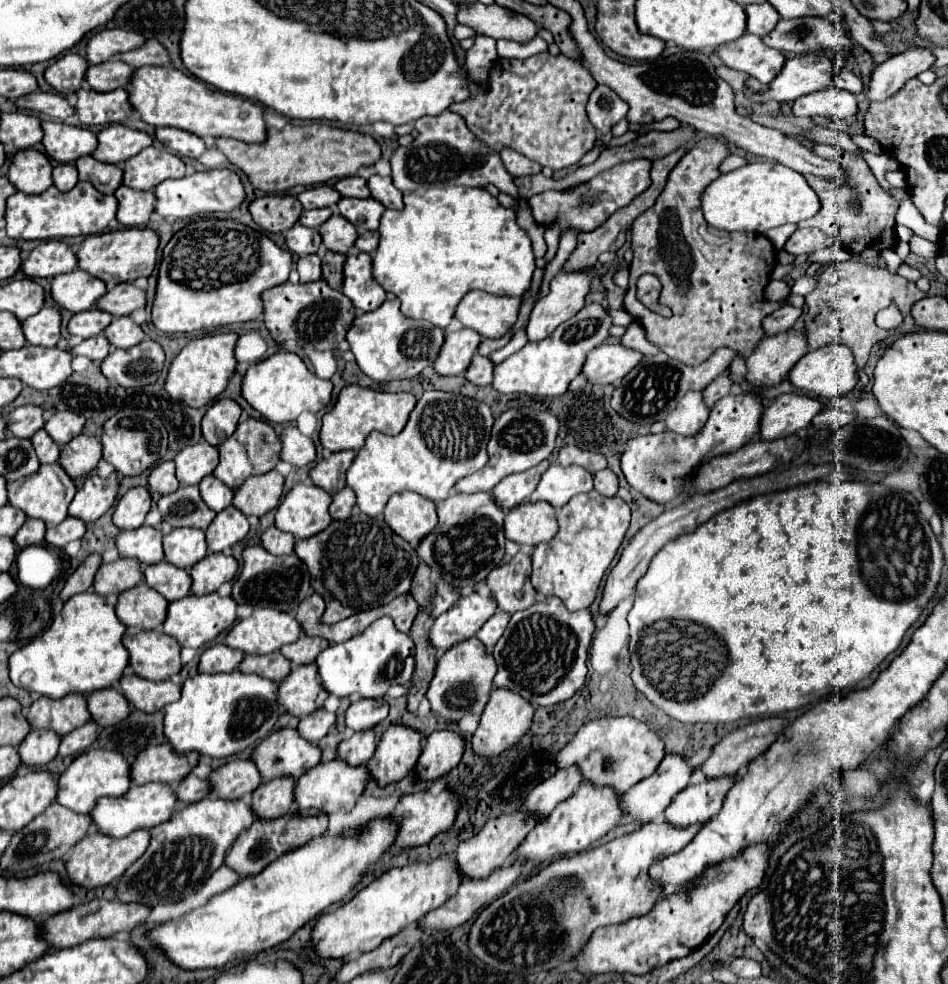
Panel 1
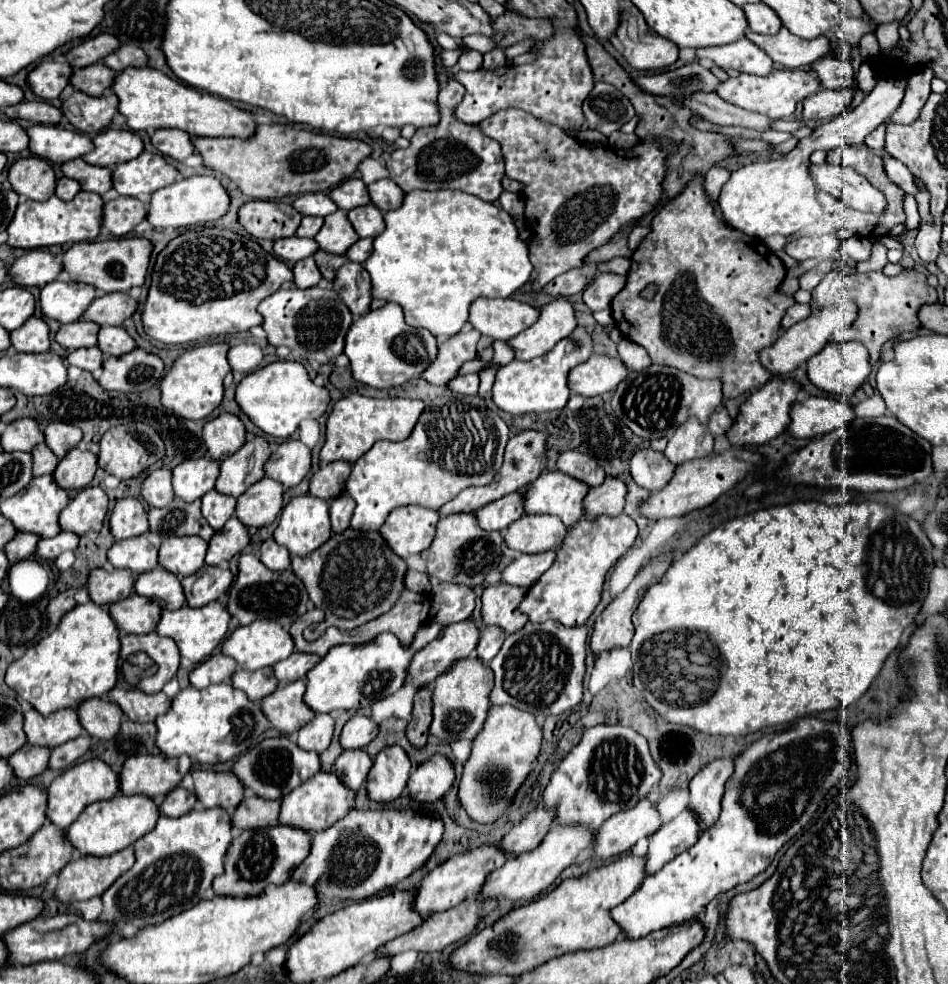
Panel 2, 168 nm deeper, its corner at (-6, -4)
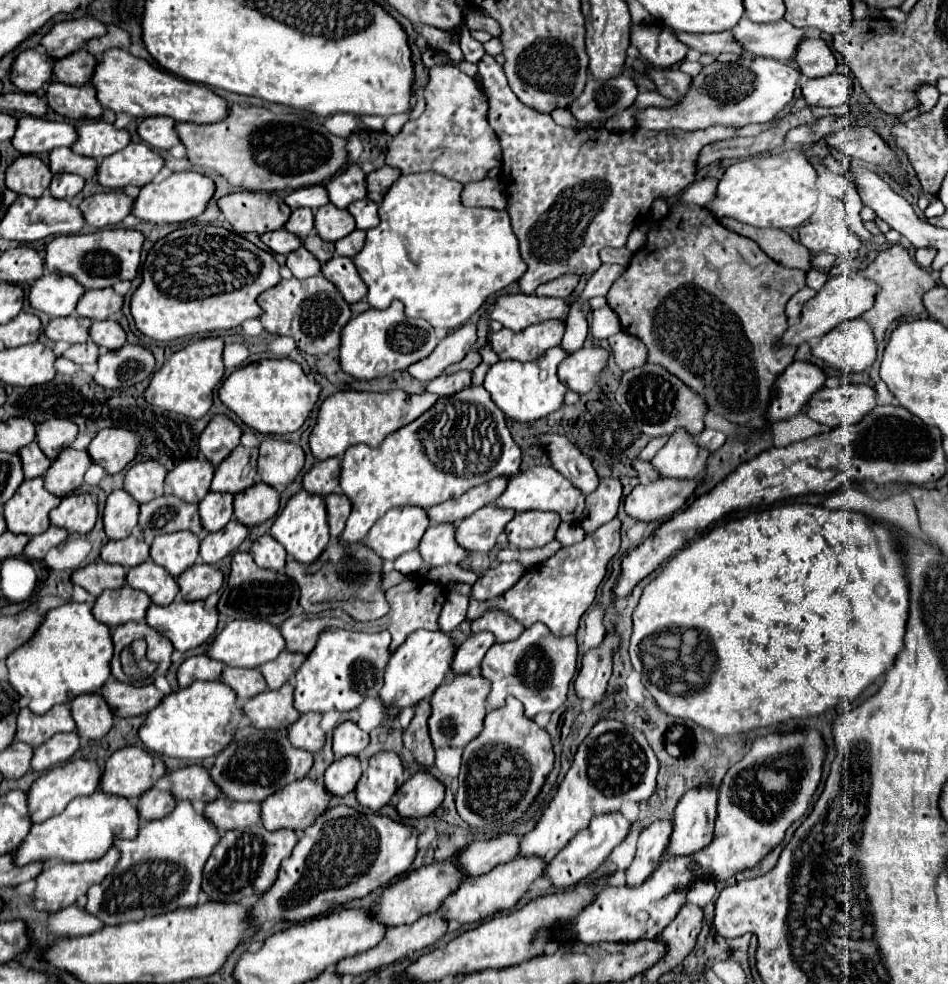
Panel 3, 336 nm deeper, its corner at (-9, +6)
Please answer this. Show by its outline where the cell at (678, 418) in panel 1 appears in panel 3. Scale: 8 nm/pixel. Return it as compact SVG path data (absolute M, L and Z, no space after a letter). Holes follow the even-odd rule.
M675 431L665 447L653 457L653 467L659 477L669 479L693 479L697 481L707 467L709 453L699 449L695 437L687 431Z

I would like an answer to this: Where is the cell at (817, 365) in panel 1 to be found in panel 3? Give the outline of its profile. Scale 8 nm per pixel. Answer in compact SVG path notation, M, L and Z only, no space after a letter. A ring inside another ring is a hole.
M863 319L843 321L813 345L813 355L831 367L845 371L867 371L875 361L875 337Z

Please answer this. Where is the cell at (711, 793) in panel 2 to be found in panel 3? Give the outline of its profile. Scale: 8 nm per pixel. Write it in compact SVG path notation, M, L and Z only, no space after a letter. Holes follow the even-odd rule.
M701 787L691 789L683 795L675 809L673 817L673 833L669 837L669 843L663 851L665 857L689 857L697 851L705 849L713 841L713 825L717 819L717 791L713 787Z

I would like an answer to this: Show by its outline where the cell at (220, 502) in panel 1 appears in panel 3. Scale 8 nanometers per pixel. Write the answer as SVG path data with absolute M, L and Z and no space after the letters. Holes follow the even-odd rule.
M209 493L199 503L201 527L207 533L221 531L233 517L233 497L225 493Z

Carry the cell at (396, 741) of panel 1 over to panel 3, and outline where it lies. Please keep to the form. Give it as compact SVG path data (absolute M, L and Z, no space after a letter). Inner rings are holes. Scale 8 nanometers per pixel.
M381 751L369 759L369 767L355 787L357 801L371 811L379 811L391 801L403 781L401 759L391 751Z

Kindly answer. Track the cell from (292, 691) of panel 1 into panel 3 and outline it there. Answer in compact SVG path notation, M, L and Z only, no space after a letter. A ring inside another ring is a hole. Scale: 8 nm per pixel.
M289 683L277 691L259 693L249 699L241 711L255 729L263 731L279 731L299 719L299 713L293 707L293 685Z

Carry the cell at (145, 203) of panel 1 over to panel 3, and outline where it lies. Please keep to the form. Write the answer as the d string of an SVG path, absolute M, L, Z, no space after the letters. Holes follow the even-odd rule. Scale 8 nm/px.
M109 191L85 197L79 203L81 215L87 225L103 229L121 223L133 207L133 199L127 197L123 191Z

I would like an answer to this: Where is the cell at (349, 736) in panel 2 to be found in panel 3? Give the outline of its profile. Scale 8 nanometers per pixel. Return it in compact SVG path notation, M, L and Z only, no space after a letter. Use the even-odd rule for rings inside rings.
M353 721L341 723L333 733L333 753L335 759L347 757L347 755L359 755L369 743L369 735L357 727Z

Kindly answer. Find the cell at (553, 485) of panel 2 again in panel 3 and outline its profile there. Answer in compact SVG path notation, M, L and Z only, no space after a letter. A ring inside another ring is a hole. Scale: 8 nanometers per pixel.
M529 467L527 471L519 473L517 477L513 477L507 485L507 489L495 499L493 503L499 509L513 509L515 513L521 511L531 511L531 509L539 509L539 511L555 511L561 515L563 521L567 523L577 523L581 513L583 513L583 505L585 505L585 495L581 491L577 491L577 487L573 487L559 471L555 471L553 467Z

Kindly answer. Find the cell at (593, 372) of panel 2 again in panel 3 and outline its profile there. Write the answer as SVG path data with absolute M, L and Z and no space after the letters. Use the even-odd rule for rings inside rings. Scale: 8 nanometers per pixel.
M583 347L575 351L561 361L561 367L559 367L561 373L557 371L557 375L561 375L559 381L567 389L583 395L595 385L595 377L607 365L607 357L609 357L609 351L603 347L597 347L597 349Z

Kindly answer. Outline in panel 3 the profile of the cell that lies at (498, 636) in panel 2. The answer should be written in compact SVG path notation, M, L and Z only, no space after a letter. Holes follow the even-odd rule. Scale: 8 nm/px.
M483 631L471 635L467 641L463 641L451 661L451 671L453 675L469 675L477 673L479 665L487 653L487 649L493 645L493 635Z

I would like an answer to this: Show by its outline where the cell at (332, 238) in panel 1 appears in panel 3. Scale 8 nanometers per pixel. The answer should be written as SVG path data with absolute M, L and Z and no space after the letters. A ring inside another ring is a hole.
M331 203L317 209L313 221L315 221L317 235L325 241L337 241L355 229L355 219L349 215L349 211L337 209Z

